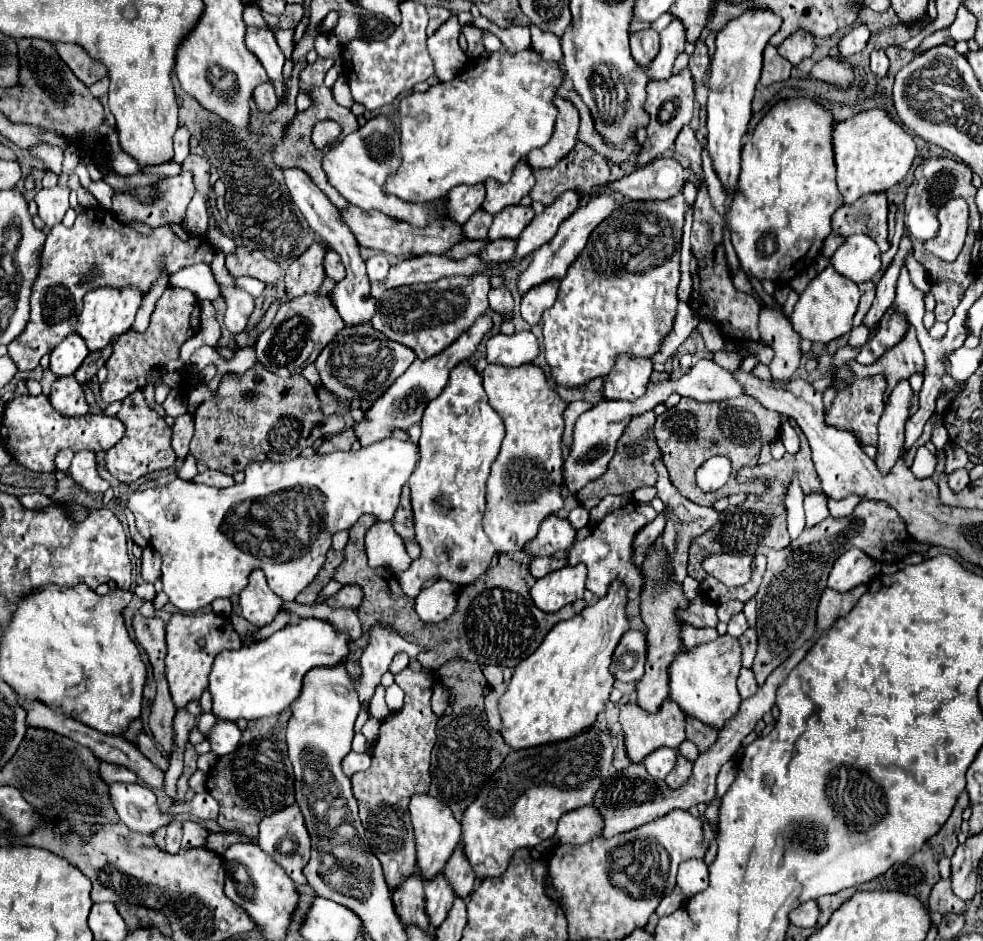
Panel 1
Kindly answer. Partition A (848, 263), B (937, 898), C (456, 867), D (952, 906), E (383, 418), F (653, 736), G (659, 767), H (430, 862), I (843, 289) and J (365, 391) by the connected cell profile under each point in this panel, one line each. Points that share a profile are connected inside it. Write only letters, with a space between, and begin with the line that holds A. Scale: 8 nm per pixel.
A
B D
C
E
F
G
H
I
J

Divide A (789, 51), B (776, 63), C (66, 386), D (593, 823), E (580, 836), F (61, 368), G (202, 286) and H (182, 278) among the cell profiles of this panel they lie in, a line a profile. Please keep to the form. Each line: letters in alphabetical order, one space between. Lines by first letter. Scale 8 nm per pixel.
A
B
C
D E
F
G H

